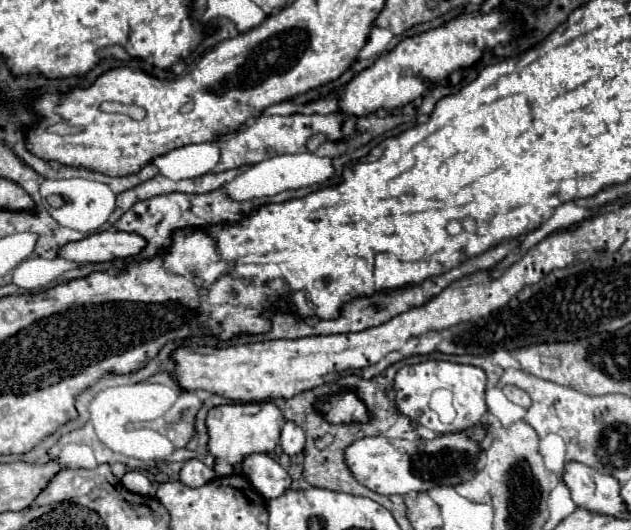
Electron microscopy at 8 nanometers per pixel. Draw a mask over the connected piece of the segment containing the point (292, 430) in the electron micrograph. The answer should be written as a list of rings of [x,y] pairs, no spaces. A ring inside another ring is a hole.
[[[287,421],[283,425],[283,431],[281,431],[281,449],[283,449],[283,453],[293,457],[293,455],[303,451],[303,445],[305,445],[303,429],[299,425],[295,425],[293,421]]]

